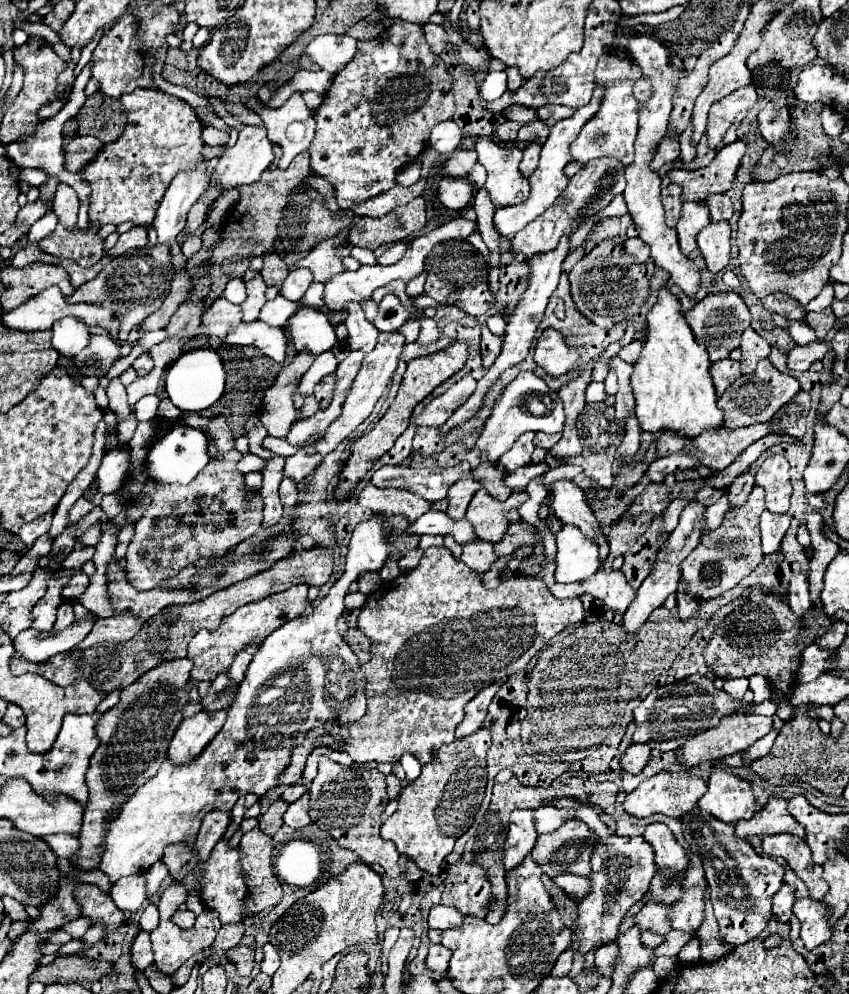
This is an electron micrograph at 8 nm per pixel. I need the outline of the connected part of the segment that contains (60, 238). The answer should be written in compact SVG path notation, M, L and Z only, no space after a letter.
M90 220L86 230L58 224L50 236L38 242L38 248L52 256L72 258L80 266L92 266L104 256L104 238L98 236L98 230L100 226Z

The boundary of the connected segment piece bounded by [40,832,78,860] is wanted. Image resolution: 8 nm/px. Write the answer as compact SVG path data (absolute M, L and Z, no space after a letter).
M52 834L52 836L42 836L40 840L44 840L56 856L62 856L66 860L70 860L72 854L76 854L78 850L78 838L72 836L72 834Z

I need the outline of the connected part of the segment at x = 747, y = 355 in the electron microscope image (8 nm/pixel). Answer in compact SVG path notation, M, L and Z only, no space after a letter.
M752 328L744 330L742 334L742 344L740 344L740 350L742 350L742 362L740 362L740 368L742 368L742 374L752 374L756 370L756 364L764 358L768 358L770 354L770 344Z

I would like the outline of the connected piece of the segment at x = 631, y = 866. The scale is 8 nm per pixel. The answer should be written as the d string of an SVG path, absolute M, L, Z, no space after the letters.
M612 834L608 840L600 840L594 846L592 858L590 858L590 894L582 900L576 900L578 904L578 918L572 928L572 932L580 940L580 954L588 954L592 948L600 948L604 944L616 942L620 924L624 922L626 912L642 900L642 896L648 892L652 876L654 876L654 850L652 846L642 838L622 838Z

